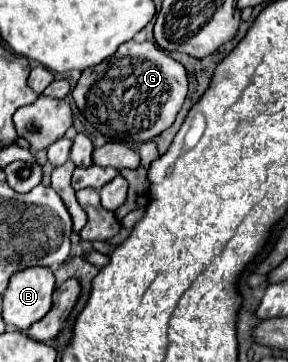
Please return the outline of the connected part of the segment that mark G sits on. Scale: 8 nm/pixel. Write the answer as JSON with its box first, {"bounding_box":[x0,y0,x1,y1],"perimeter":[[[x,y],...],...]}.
{"bounding_box":[73,40,187,142],"perimeter":[[[129,40],[99,66],[83,70],[73,98],[85,120],[115,142],[147,142],[165,132],[187,96],[187,72],[155,42]]]}

